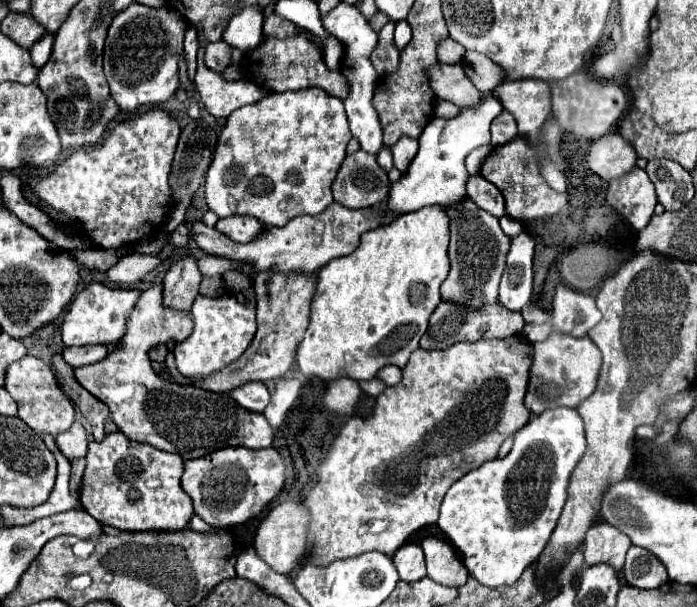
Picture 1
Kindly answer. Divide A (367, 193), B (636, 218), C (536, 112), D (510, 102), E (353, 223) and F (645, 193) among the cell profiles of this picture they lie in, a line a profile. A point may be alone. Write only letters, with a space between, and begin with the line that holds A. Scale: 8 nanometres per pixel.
A
B F
C D
E

